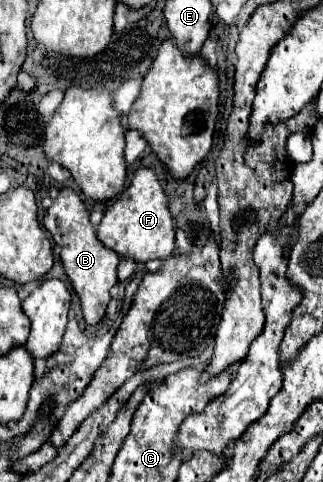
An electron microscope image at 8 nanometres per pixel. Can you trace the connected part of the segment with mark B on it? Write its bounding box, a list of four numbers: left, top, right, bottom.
[43,188,119,324]

